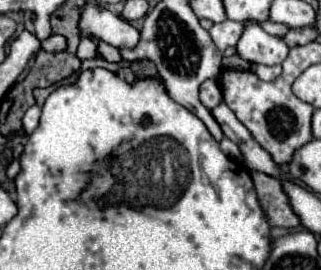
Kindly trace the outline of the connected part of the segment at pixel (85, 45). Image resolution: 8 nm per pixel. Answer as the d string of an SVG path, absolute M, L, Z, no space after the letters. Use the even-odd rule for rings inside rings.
M82 37L76 55L78 55L78 59L82 59L82 61L86 61L86 59L96 59L96 57L98 57L98 43L96 43L94 39L90 39L90 37Z

